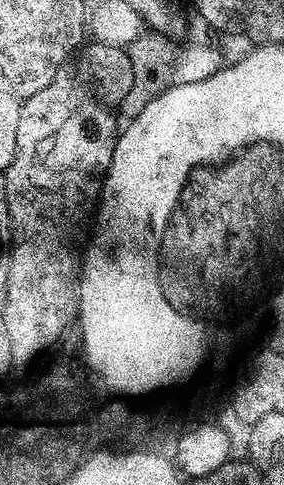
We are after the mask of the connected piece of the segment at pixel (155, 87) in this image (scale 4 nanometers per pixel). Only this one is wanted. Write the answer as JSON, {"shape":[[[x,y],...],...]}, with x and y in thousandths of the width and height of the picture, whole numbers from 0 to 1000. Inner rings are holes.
{"shape":[[[546,62],[496,72],[489,82],[447,93],[444,105],[458,120],[458,136],[472,144],[472,177],[458,177],[458,194],[444,194],[444,202],[415,219],[419,237],[437,237],[437,243],[486,237],[507,216],[525,214],[556,192],[588,181],[711,169],[771,148],[782,138],[782,126],[739,93],[630,91],[620,78],[595,78]]]}

